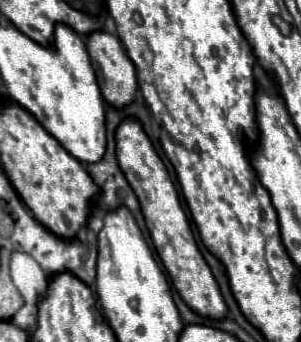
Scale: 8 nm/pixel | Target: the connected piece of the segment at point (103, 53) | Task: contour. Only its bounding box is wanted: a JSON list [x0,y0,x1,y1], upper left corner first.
[85,31,137,107]

